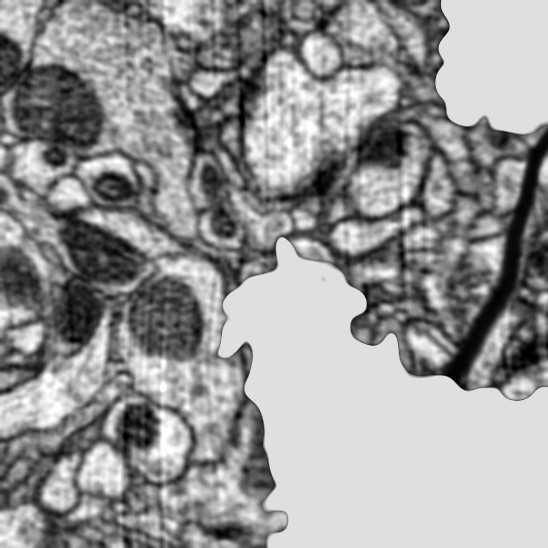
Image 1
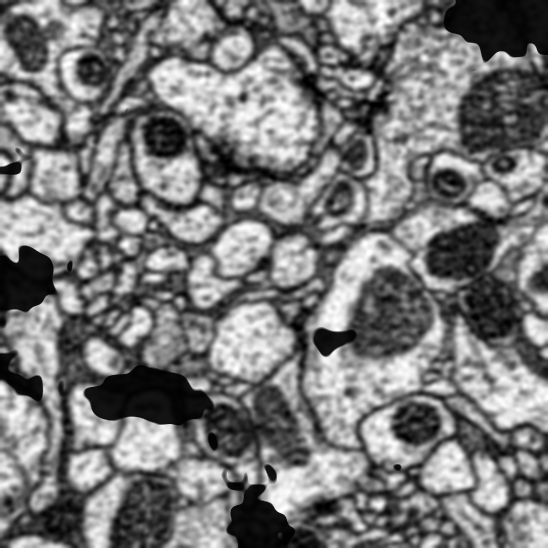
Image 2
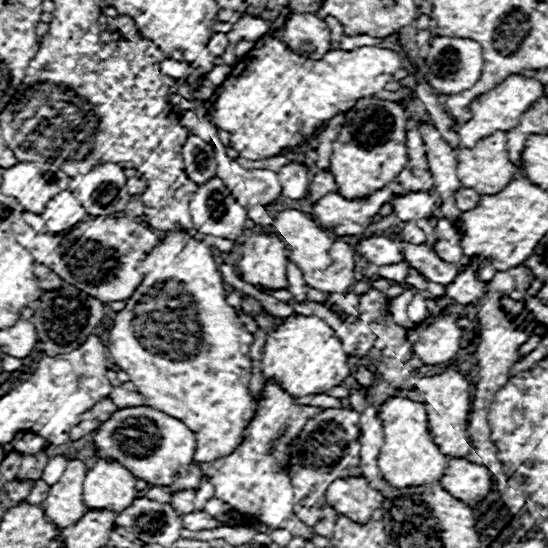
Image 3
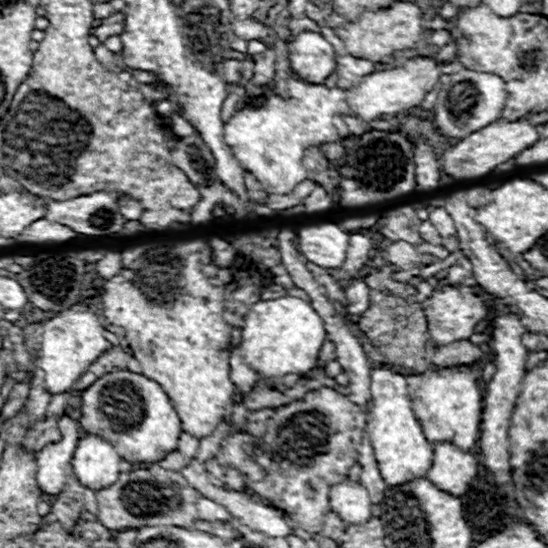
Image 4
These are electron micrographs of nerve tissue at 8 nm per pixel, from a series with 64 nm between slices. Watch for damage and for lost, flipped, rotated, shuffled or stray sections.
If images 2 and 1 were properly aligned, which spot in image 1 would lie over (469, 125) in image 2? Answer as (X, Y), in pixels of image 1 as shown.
(90, 123)

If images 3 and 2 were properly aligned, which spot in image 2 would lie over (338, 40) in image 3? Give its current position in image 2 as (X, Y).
(200, 51)

